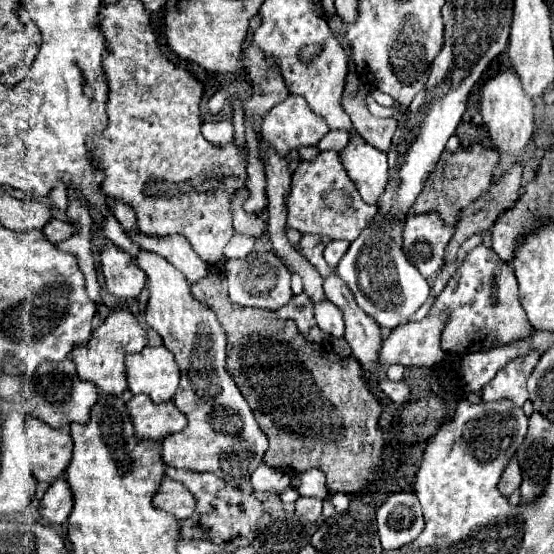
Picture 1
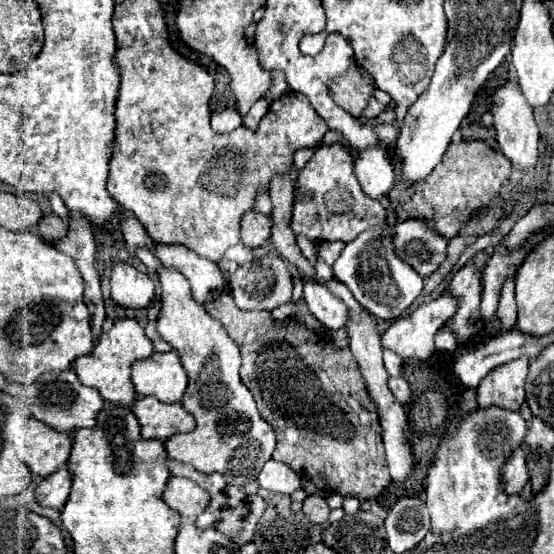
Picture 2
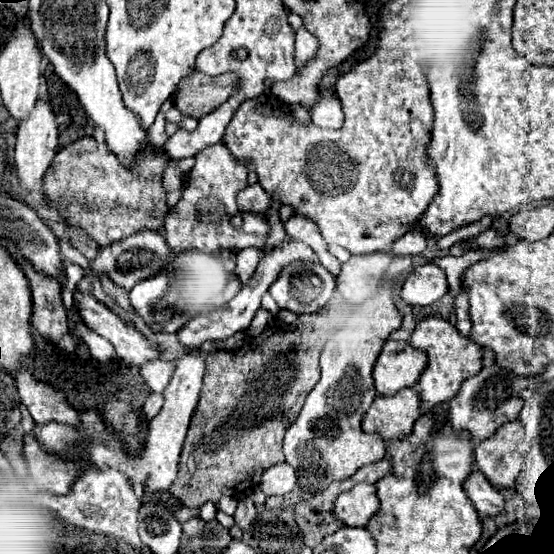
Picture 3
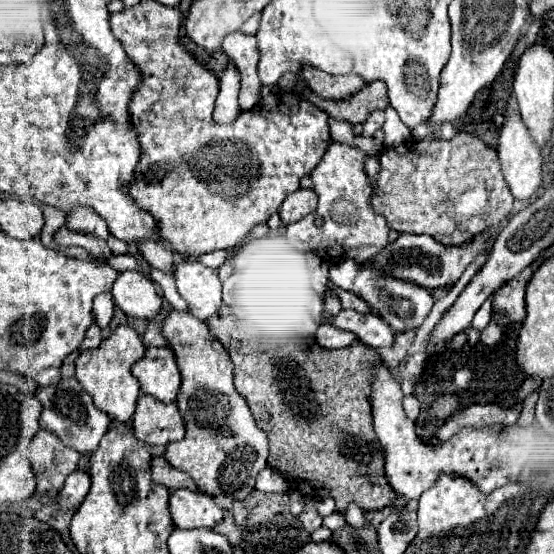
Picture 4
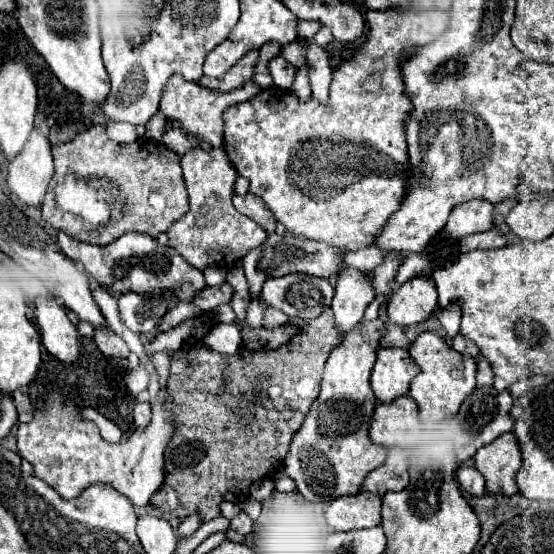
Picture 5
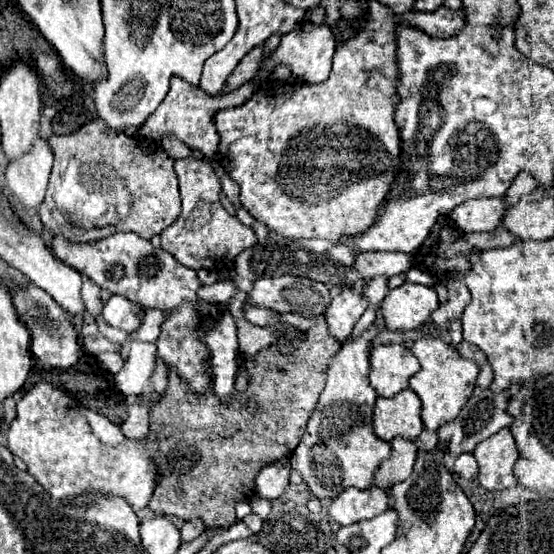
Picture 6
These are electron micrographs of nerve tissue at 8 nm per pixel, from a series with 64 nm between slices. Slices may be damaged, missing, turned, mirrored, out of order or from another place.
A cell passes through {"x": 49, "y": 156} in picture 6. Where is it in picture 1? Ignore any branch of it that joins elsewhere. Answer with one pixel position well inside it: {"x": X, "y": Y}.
{"x": 508, "y": 112}

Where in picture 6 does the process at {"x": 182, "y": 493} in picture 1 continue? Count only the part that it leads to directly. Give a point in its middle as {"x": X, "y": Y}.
{"x": 351, "y": 505}

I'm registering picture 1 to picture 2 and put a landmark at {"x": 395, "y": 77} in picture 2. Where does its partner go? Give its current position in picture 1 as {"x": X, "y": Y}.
{"x": 395, "y": 82}

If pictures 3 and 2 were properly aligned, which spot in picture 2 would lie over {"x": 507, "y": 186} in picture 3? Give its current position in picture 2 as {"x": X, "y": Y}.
{"x": 39, "y": 174}

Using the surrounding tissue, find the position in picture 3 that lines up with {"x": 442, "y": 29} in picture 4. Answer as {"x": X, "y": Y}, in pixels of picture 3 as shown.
{"x": 111, "y": 31}

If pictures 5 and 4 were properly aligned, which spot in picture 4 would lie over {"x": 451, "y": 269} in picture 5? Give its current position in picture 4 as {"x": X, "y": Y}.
{"x": 102, "y": 269}

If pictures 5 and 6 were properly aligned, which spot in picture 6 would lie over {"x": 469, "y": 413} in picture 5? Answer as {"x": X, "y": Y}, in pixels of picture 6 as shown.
{"x": 471, "y": 407}

